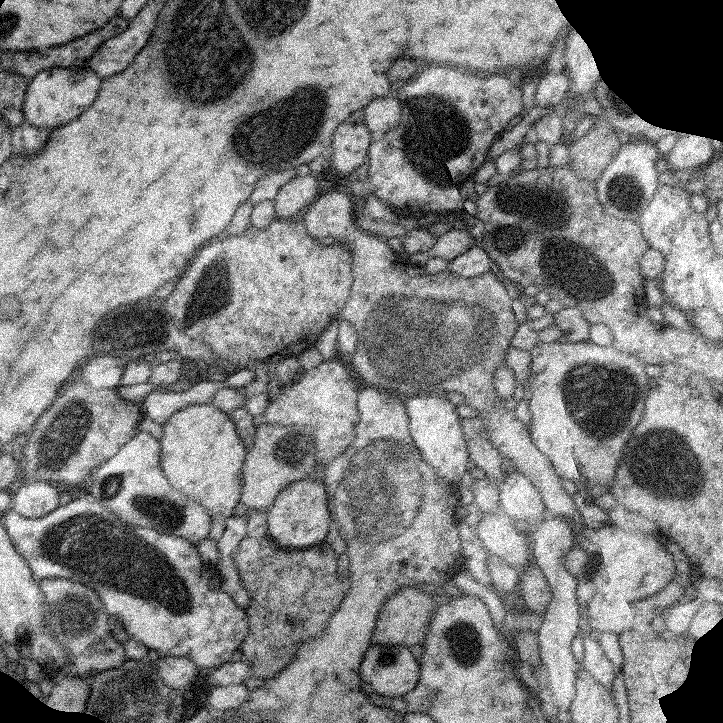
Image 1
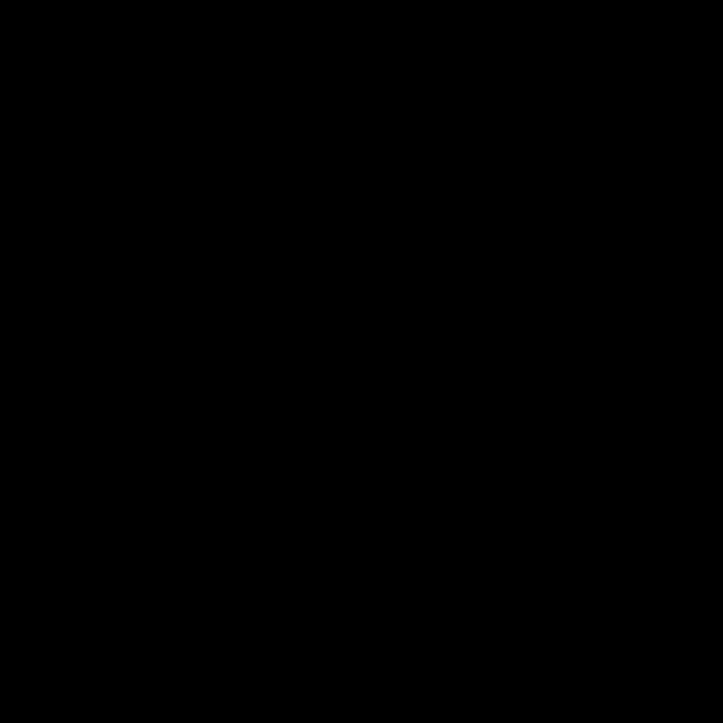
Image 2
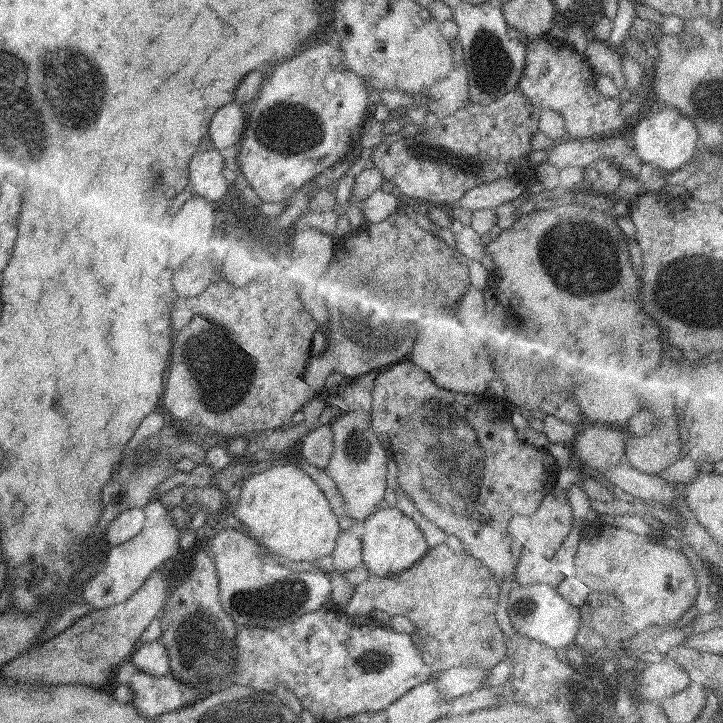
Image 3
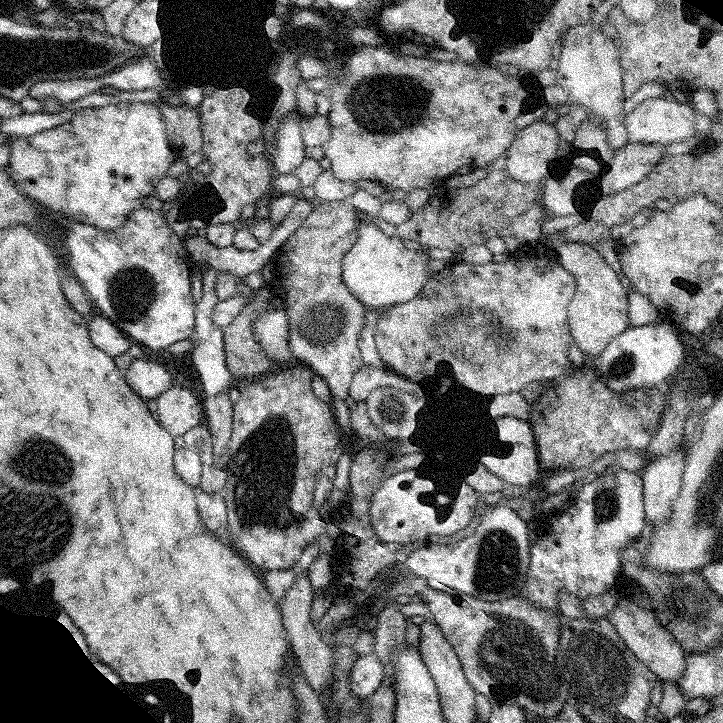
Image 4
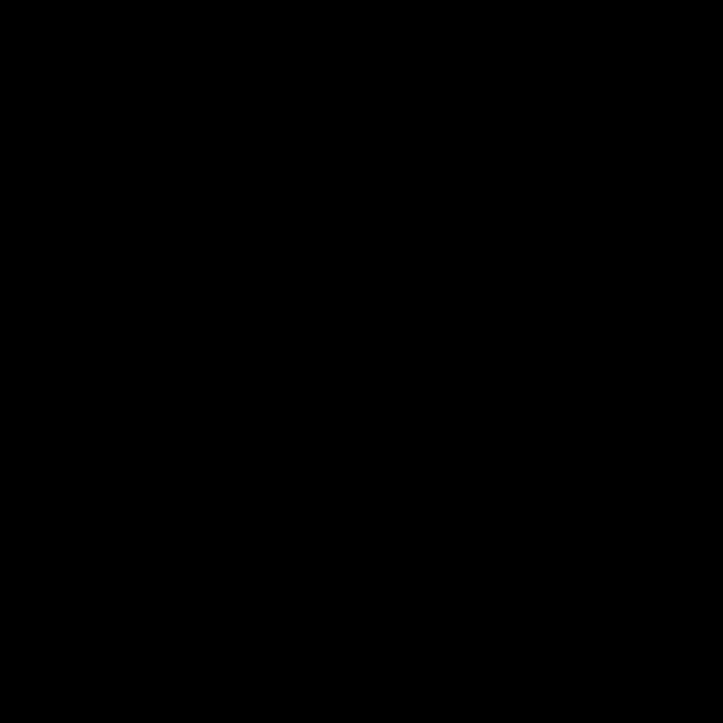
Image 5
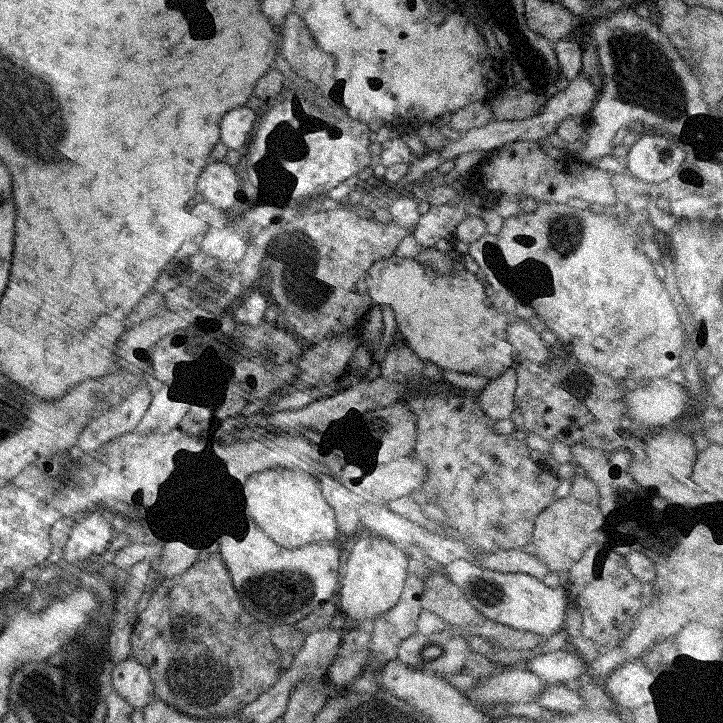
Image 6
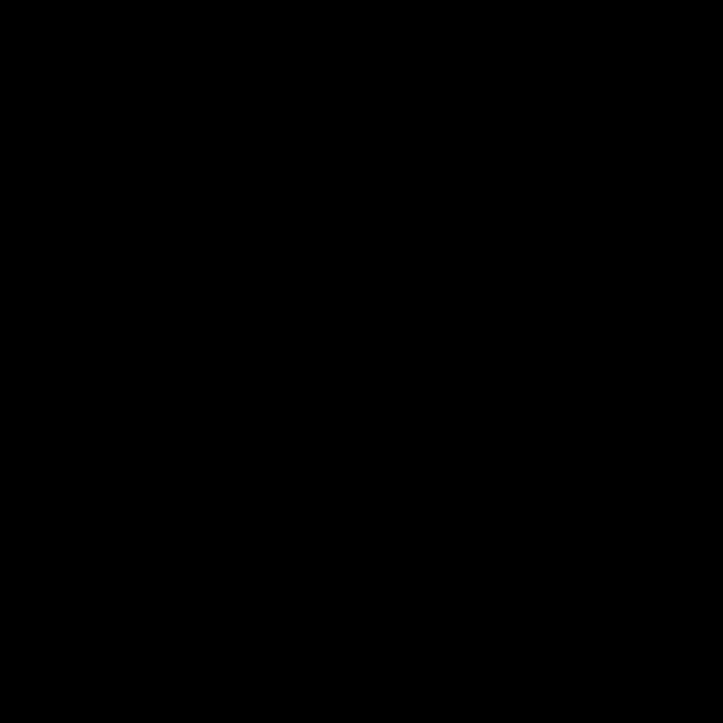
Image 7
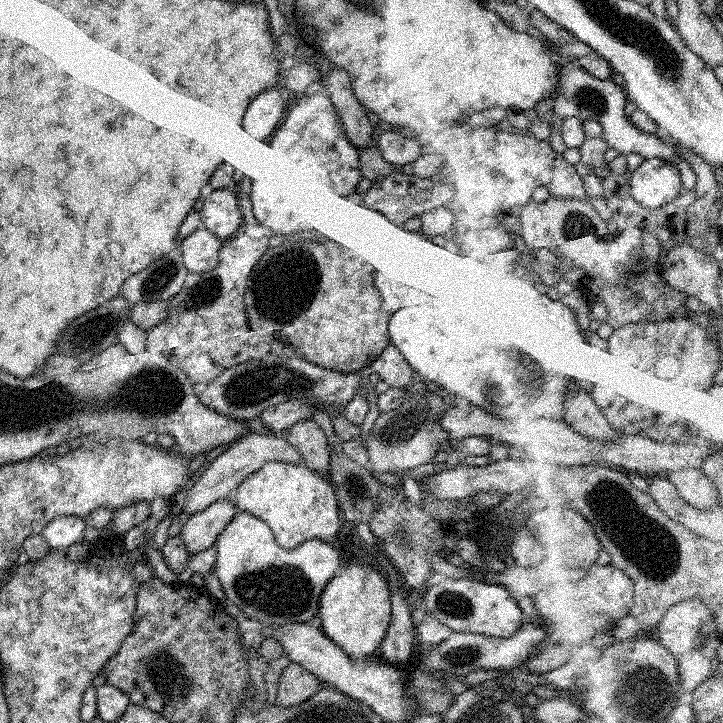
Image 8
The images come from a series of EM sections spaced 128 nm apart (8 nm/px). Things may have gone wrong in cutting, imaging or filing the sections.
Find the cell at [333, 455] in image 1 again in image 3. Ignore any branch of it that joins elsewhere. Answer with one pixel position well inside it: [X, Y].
[358, 394]

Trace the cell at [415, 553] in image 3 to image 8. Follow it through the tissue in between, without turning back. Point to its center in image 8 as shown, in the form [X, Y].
[355, 609]

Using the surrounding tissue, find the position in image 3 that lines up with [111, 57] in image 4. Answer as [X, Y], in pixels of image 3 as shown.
[484, 1]

